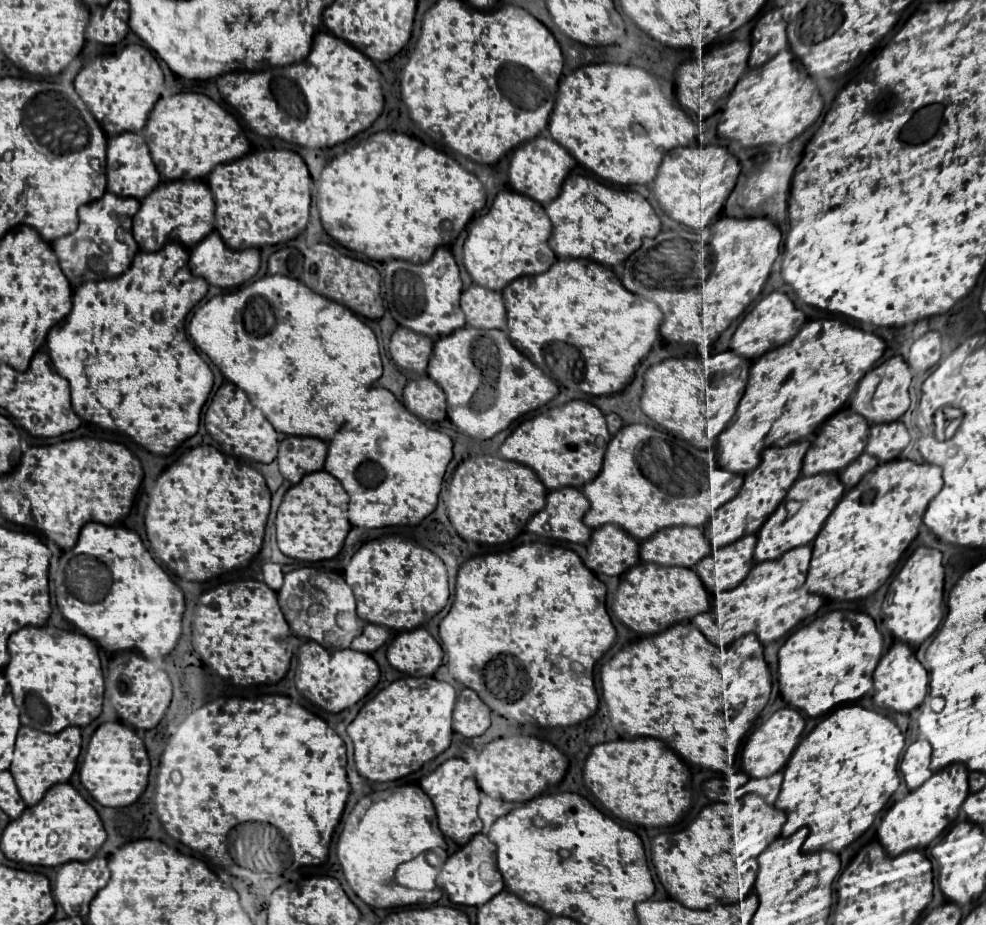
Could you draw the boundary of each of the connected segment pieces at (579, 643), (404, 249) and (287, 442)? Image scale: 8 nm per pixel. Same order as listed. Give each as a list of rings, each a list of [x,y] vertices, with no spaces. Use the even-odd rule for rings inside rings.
[[[537,541],[520,545],[520,547],[504,551],[504,553],[472,557],[470,561],[466,561],[460,567],[454,601],[448,615],[440,621],[440,641],[442,641],[442,649],[446,651],[446,665],[448,665],[450,675],[458,683],[462,683],[464,687],[474,689],[478,693],[478,697],[496,715],[502,715],[506,719],[514,719],[518,723],[526,723],[526,717],[528,717],[528,719],[534,719],[542,727],[570,727],[570,725],[576,725],[580,721],[586,721],[598,709],[598,695],[596,695],[596,689],[594,689],[592,671],[594,671],[594,665],[604,657],[604,653],[616,641],[616,629],[614,629],[610,615],[606,611],[606,585],[582,563],[582,559],[574,551]],[[574,661],[584,665],[584,673],[572,671]]]
[[[380,131],[361,140],[348,153],[332,159],[324,167],[322,177],[318,181],[318,211],[320,211],[322,225],[324,225],[326,233],[330,237],[334,237],[346,249],[358,251],[358,253],[362,253],[362,255],[366,255],[368,259],[374,259],[374,261],[386,261],[386,259],[404,259],[404,261],[410,261],[410,263],[426,263],[426,261],[430,261],[432,253],[438,247],[442,247],[442,245],[450,245],[458,237],[458,233],[466,227],[466,223],[472,219],[472,215],[476,211],[481,210],[485,205],[486,193],[484,193],[484,185],[480,183],[480,179],[476,175],[472,175],[456,159],[452,159],[450,155],[446,155],[446,153],[430,147],[430,145],[423,143],[412,135],[395,131]]]
[[[286,437],[280,441],[278,451],[278,467],[280,473],[290,483],[300,483],[300,479],[308,473],[324,469],[326,461],[326,443],[316,437]]]

